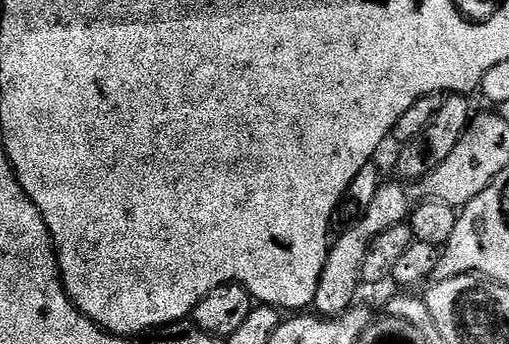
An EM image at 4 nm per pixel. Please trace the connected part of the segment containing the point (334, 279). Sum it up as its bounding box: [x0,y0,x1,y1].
[313,179,413,317]

